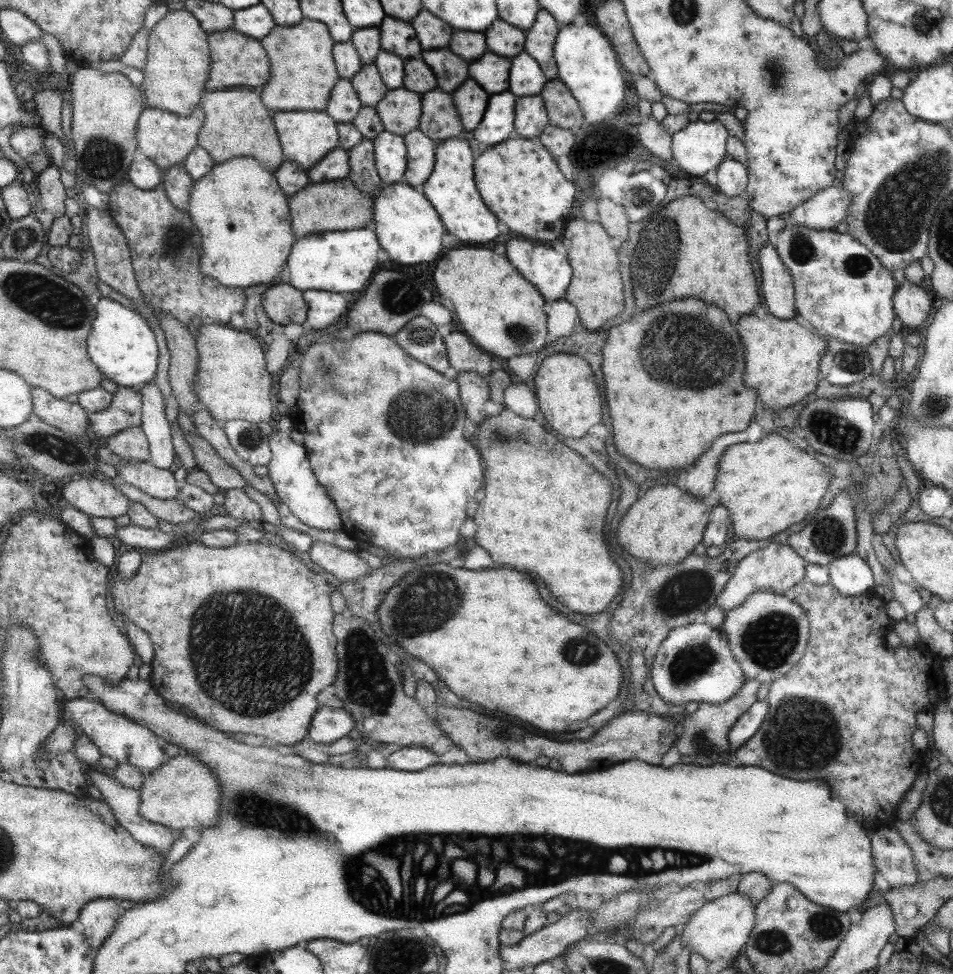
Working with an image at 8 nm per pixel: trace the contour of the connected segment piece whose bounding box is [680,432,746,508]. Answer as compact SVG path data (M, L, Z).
M744 432L720 434L705 453L696 459L697 464L691 465L683 472L680 481L682 490L689 492L691 496L697 496L697 499L703 499L704 504L709 508L717 505L716 495L713 492L713 480L717 474L719 456L727 446L744 442L745 439Z

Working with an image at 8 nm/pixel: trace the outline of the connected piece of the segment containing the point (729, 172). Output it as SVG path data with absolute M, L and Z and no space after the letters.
M726 156L716 167L715 189L727 198L742 196L741 192L745 190L745 184L747 184L747 171L743 163L739 164L736 159Z

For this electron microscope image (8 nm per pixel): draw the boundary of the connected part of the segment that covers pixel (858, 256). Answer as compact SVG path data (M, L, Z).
M786 224L777 233L773 246L781 263L788 268L791 275L795 312L799 321L832 339L839 339L863 349L871 345L876 338L883 337L891 331L891 298L898 285L892 273L859 240L850 234L837 233L835 230L811 230L805 226Z

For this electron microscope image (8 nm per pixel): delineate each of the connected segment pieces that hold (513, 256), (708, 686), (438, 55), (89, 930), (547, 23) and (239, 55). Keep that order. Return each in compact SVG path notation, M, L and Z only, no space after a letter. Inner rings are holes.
M509 240L507 254L509 262L537 286L545 302L563 299L567 284L571 284L571 264L565 256L545 246L533 246L523 240Z
M702 619L668 632L668 637L664 638L663 644L659 646L656 661L653 662L652 679L660 699L675 710L683 702L721 704L735 696L746 681L744 671L728 646L727 634L724 634L723 630L708 626Z
M448 48L423 51L419 57L435 75L436 86L441 91L451 94L467 78L467 61L451 54Z
M97 899L84 906L78 921L83 924L83 934L89 939L93 950L103 947L115 933L123 911L117 899Z
M543 9L537 12L536 21L524 33L524 52L536 59L547 80L559 78L555 55L552 53L556 43L555 34L555 19Z
M232 28L209 33L209 50L213 52L213 70L209 72L209 82L205 84L207 92L225 90L229 86L263 86L269 78L269 60L257 40L245 38L240 31Z

